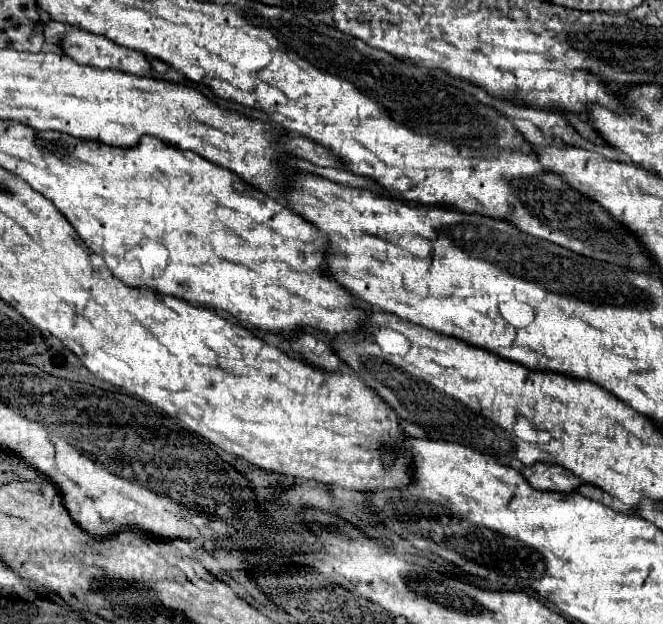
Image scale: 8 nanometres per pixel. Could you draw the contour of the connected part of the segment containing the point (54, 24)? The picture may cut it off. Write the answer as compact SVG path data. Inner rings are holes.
M48 21L48 23L44 25L44 37L46 37L46 43L58 45L66 31L68 31L68 25L64 25L64 23L60 23L60 21Z

